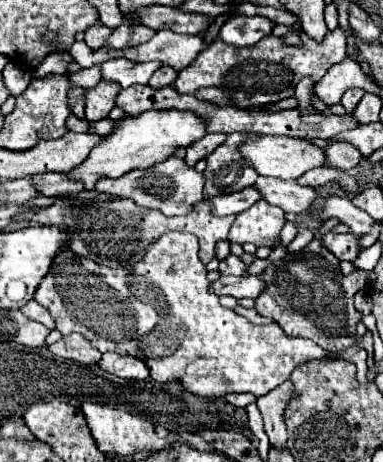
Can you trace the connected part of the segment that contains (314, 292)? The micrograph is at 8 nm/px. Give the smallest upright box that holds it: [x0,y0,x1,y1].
[254,219,362,351]

